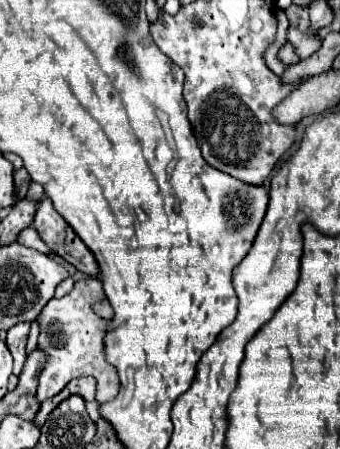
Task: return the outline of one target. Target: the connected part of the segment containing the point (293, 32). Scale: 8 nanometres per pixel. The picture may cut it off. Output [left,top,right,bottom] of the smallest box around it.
[289,26,319,58]

